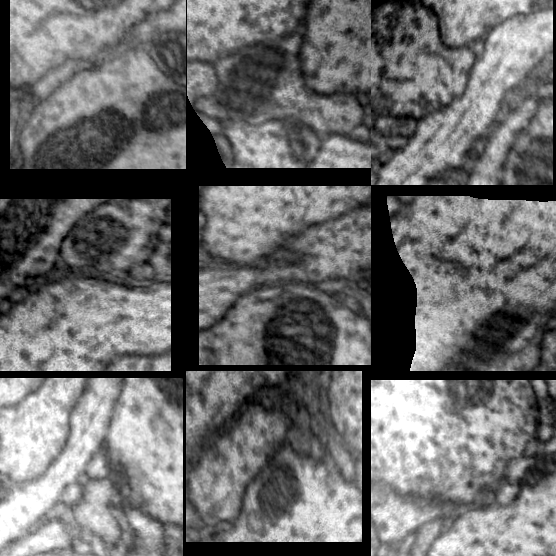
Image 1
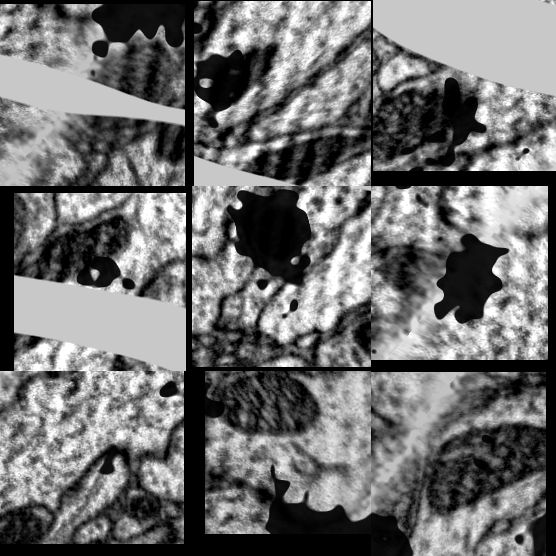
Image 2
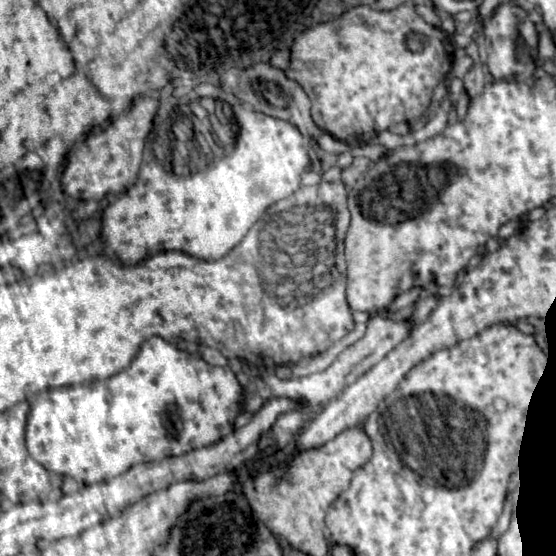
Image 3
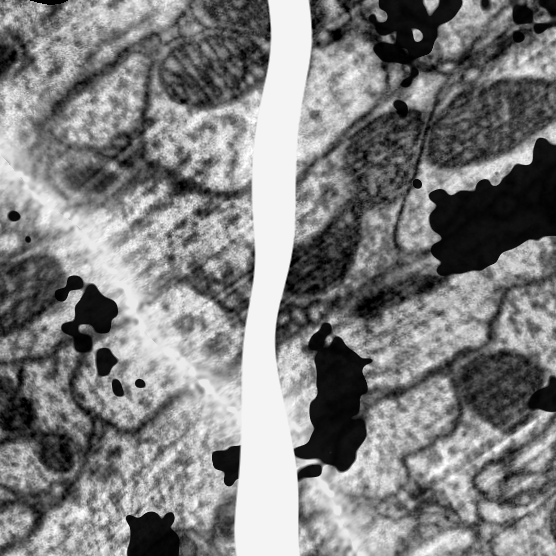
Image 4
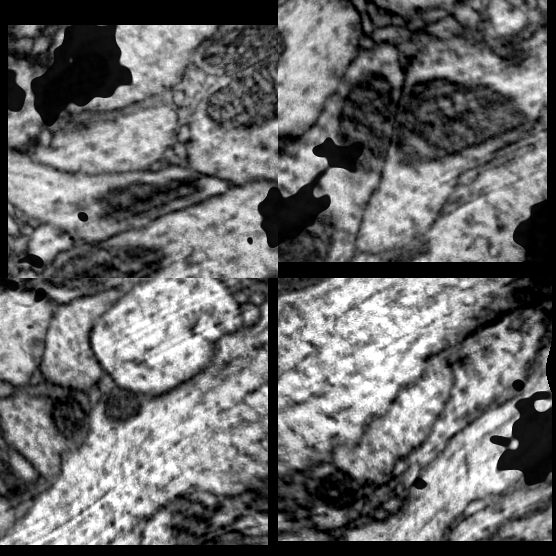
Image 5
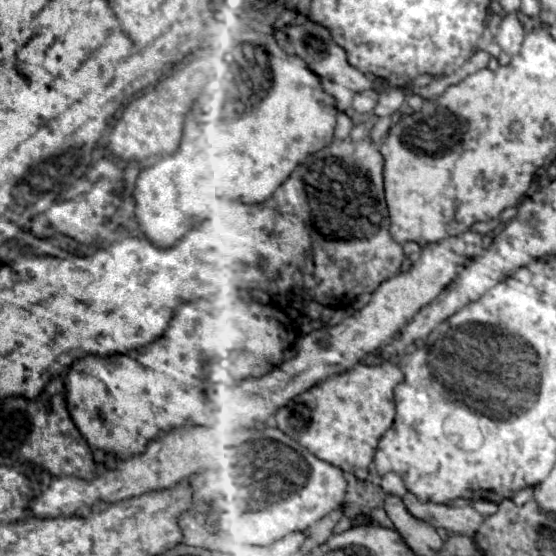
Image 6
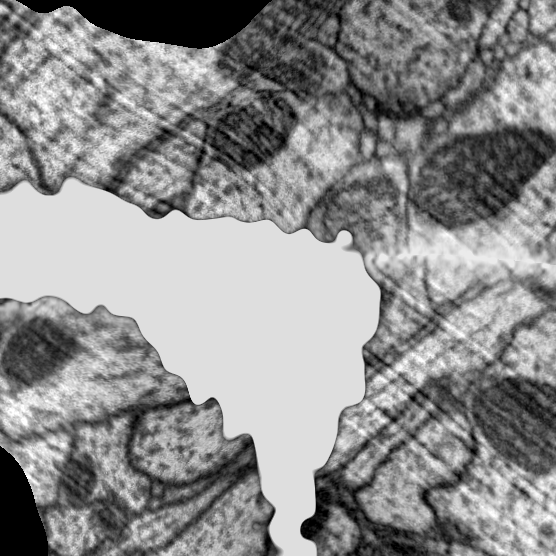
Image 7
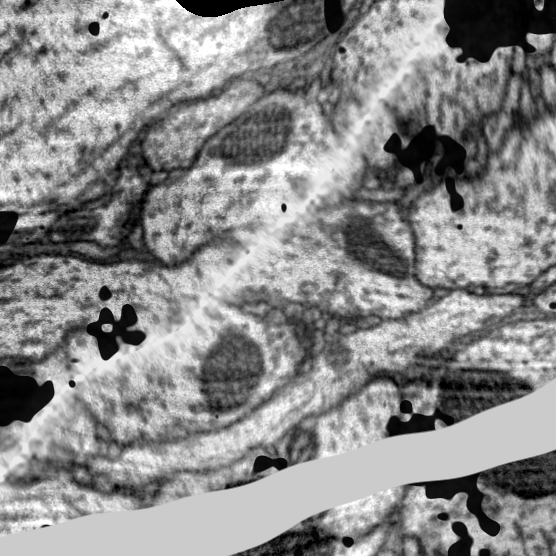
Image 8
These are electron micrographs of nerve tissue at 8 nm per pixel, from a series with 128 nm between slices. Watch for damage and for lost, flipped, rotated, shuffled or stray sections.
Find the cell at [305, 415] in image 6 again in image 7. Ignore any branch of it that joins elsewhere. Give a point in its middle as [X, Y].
[393, 501]

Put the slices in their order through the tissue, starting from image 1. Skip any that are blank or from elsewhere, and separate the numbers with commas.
1, 8, 6, 3, 7, 4, 2, 5

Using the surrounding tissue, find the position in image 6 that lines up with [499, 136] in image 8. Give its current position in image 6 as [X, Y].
[460, 88]

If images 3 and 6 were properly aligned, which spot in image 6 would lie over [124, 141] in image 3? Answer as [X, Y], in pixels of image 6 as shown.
[164, 105]

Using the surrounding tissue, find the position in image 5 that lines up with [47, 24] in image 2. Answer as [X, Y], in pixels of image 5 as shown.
[246, 222]

